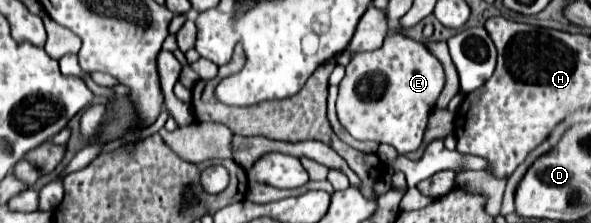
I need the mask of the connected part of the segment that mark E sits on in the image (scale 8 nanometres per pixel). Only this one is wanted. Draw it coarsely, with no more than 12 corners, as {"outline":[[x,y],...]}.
{"outline":[[402,34],[354,54],[336,112],[356,140],[420,148],[444,68]]}

